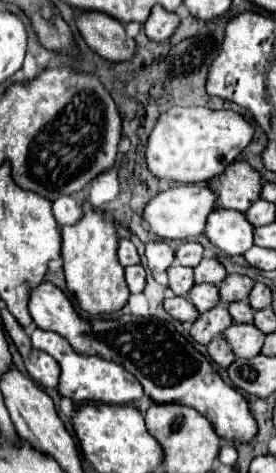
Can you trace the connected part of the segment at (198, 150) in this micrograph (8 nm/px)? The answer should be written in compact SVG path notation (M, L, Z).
M172 106L166 110L146 142L146 166L156 178L198 184L218 176L250 144L254 128L232 110L210 110L202 106Z

